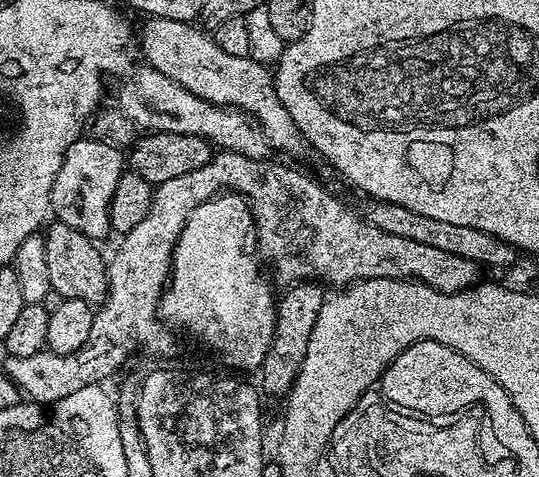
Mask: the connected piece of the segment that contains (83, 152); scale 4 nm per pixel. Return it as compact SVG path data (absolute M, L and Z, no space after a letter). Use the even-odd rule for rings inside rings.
M93 138L72 142L50 191L50 206L57 223L72 226L95 242L102 242L106 235L111 235L110 203L123 171L123 153L114 145Z

